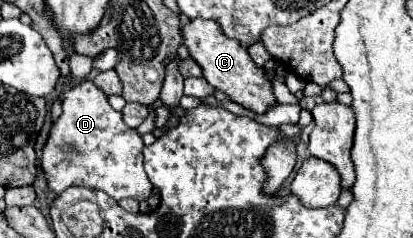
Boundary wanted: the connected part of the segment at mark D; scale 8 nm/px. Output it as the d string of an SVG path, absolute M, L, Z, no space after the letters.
M83 81L65 91L63 113L51 127L41 165L53 193L81 185L101 189L115 201L125 197L145 201L151 195L153 185L145 175L141 151L143 141L137 129L123 123L121 113L111 109L107 95L93 81Z

